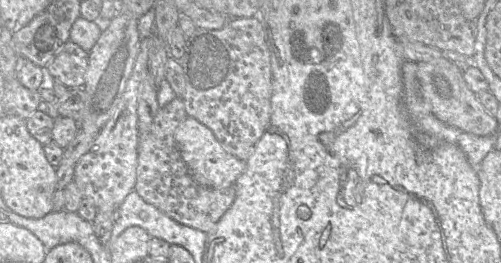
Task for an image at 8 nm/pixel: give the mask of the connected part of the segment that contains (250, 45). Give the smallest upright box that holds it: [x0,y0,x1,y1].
[178,16,273,161]

